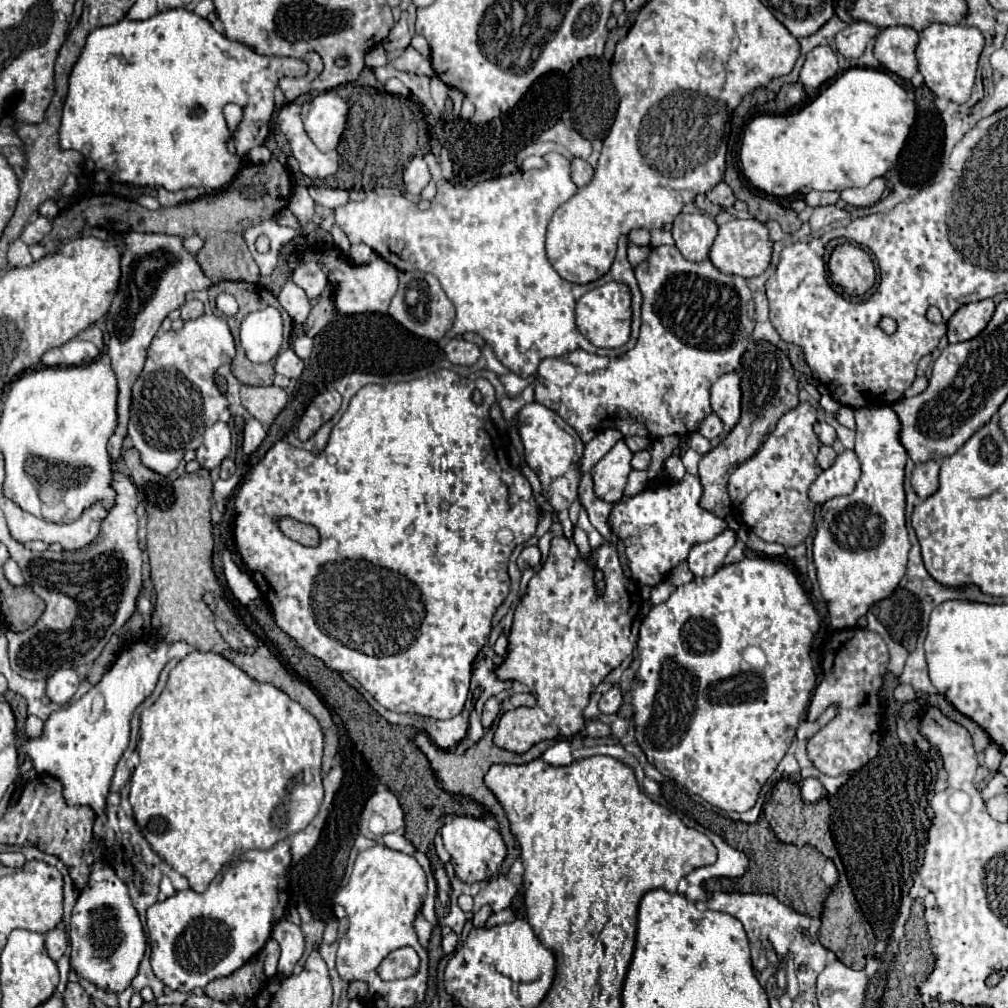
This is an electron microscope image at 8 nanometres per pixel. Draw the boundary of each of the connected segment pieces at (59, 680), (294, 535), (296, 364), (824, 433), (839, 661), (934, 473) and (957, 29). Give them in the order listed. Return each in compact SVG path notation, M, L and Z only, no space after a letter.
M58 669L48 681L46 681L46 695L56 705L66 705L76 689L80 685L80 679L74 669Z
M278 517L276 523L278 523L280 531L286 537L290 537L294 541L300 541L302 545L312 545L312 547L318 545L318 531L312 525L300 523L300 521L292 519L292 517Z
M286 349L276 357L274 371L288 377L288 379L298 379L304 371L304 361L292 349Z
M817 421L814 425L814 432L823 445L832 445L836 441L835 429L826 422Z
M850 629L840 637L834 637L826 649L822 671L824 679L814 691L810 701L808 719L814 721L830 705L838 707L836 717L822 727L814 741L808 741L810 761L826 775L840 775L856 771L878 755L880 749L880 687L888 665L888 647L884 639L866 629Z
M938 461L916 465L914 475L912 475L912 487L920 499L926 499L938 491L938 471L940 471Z
M932 23L920 33L920 43L916 49L920 73L924 75L926 87L936 97L946 97L956 103L964 103L970 99L970 91L974 87L976 67L980 53L984 49L984 37L978 29L968 25L946 25Z

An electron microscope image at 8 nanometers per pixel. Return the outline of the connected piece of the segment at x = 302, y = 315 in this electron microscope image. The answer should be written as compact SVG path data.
M288 281L282 287L282 291L278 295L278 301L288 311L288 315L294 319L294 323L304 323L310 309L312 309L312 303L306 297L306 291L302 287L294 285L294 281Z

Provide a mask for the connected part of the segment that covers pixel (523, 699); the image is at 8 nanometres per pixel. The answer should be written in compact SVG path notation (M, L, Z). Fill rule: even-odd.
M514 693L514 695L510 695L508 699L504 699L504 703L502 703L502 709L506 711L506 709L514 709L514 707L520 707L520 705L534 705L534 699L530 697L530 693Z

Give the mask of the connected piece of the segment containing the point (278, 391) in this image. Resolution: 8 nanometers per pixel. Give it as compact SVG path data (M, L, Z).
M276 385L268 387L240 387L240 399L242 405L250 411L254 419L258 419L262 425L272 425L276 415L286 407L286 391Z

